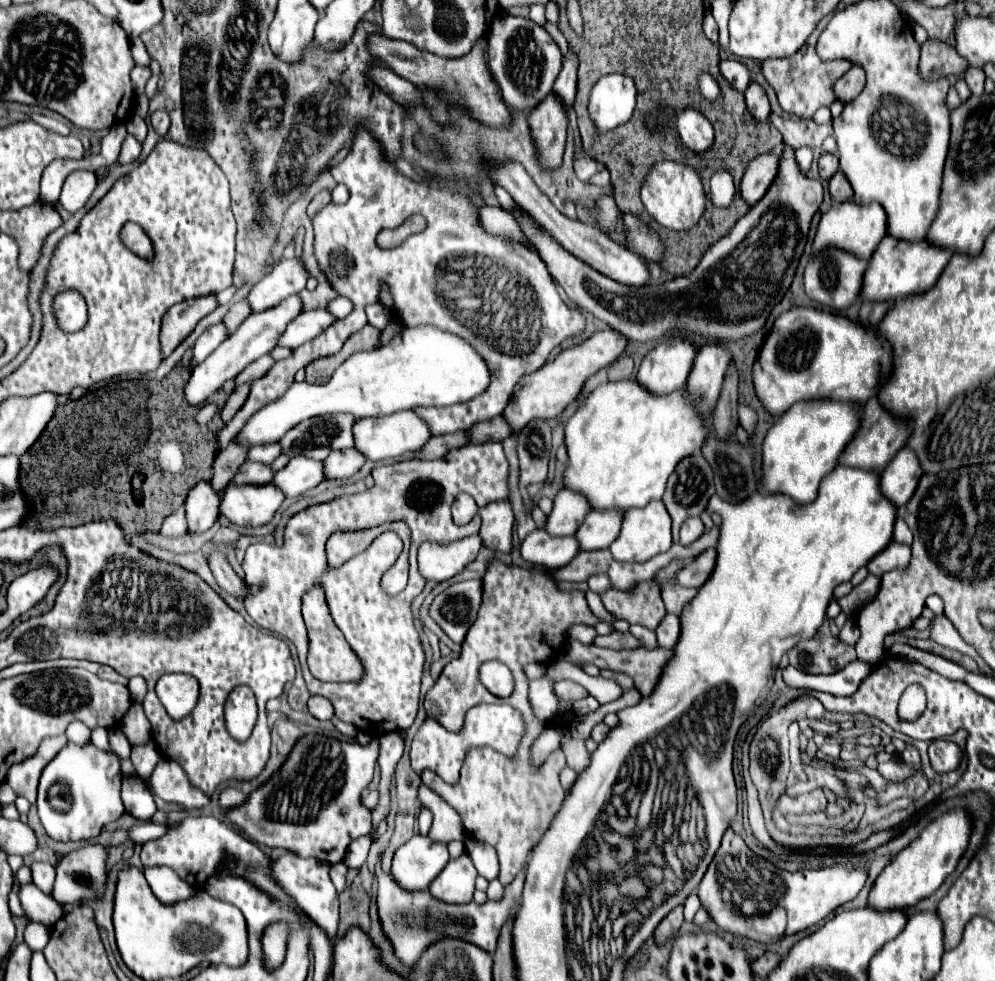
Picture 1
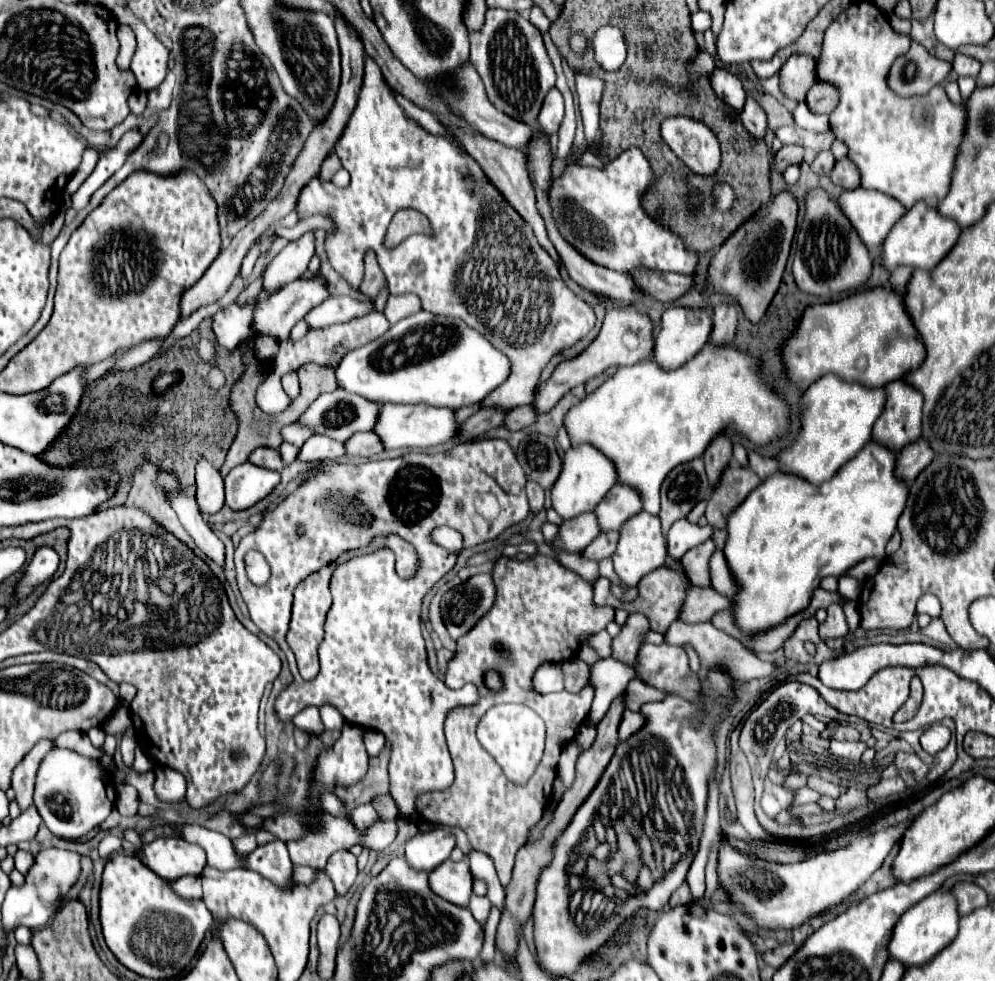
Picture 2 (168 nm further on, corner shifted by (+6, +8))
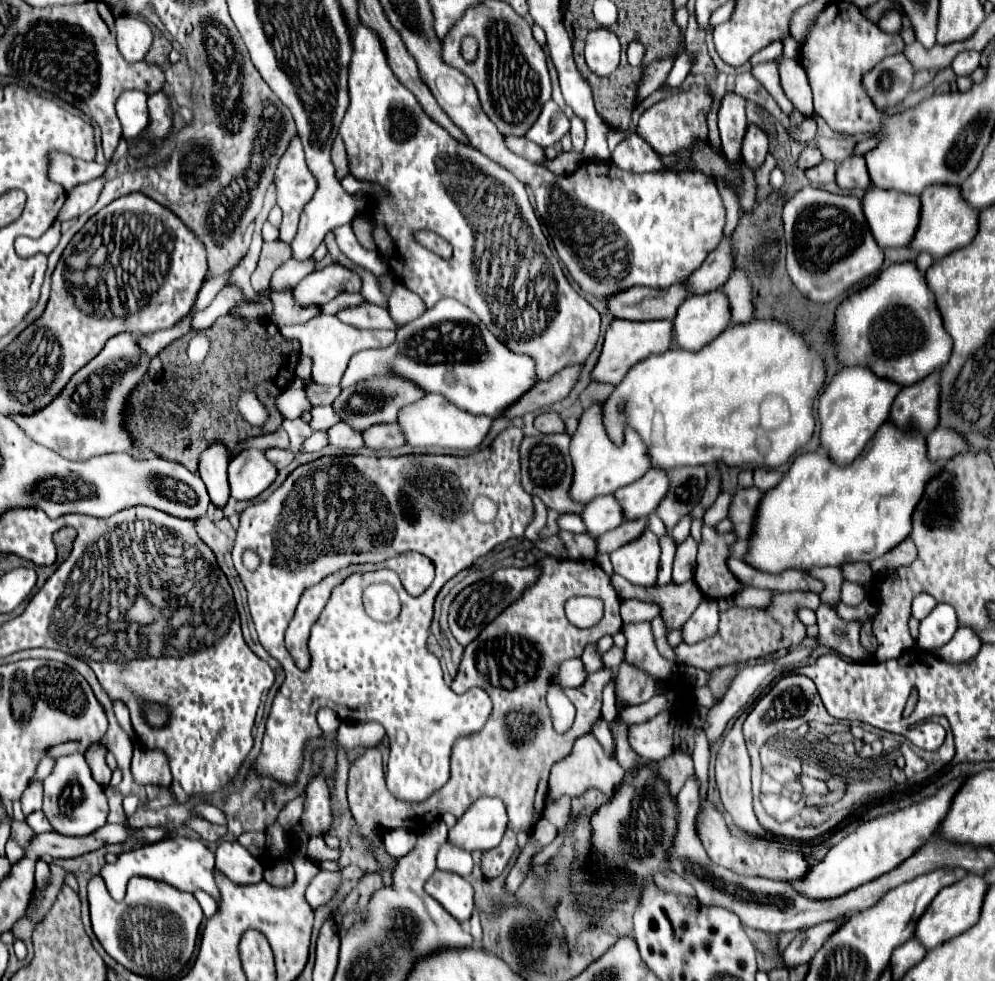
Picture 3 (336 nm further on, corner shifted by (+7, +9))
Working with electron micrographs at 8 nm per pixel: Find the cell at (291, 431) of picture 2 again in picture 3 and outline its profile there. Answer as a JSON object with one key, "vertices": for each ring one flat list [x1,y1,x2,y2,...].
{"vertices":[[316,407,312,409,312,419,310,419,310,429,316,433,316,431,326,431,330,429,332,425,336,425,340,419,338,415,332,411,332,407]]}

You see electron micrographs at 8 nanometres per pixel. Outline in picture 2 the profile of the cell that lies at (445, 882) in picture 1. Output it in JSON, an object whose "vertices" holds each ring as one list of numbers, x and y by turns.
{"vertices":[[445,860,433,872,429,872,429,888,447,902,457,906,467,906,471,898,473,876,469,872,469,862]]}

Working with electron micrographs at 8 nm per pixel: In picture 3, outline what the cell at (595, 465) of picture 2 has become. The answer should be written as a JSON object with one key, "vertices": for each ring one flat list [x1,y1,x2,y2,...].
{"vertices":[[592,405,584,411,584,415,580,417,578,429,572,435,572,443,570,443,570,457,572,457,572,465,574,465,574,475,572,475,572,501,576,503,590,503,594,497,600,495,610,495,616,489,634,483,636,479,640,479,640,475,644,475,652,465,650,459,646,455,646,445,642,443,642,439,638,437,636,431,626,429,626,437,624,437,624,445,618,447,614,445,602,425,602,411,600,405]]}

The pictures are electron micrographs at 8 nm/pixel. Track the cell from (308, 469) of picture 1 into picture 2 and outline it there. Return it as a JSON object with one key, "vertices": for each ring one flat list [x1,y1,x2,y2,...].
{"vertices":[[315,434,303,444,297,458,305,462,323,462,323,460,337,460,341,456,345,456,343,442,337,442,325,434]]}

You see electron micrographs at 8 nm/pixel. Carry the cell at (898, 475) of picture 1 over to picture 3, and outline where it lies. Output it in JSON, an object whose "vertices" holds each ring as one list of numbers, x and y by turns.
{"vertices":[[936,427,926,437,926,451,928,451,930,461,944,463,944,461,952,459,954,455,966,451,966,443,964,443,964,439,960,435,956,435,956,431]]}

